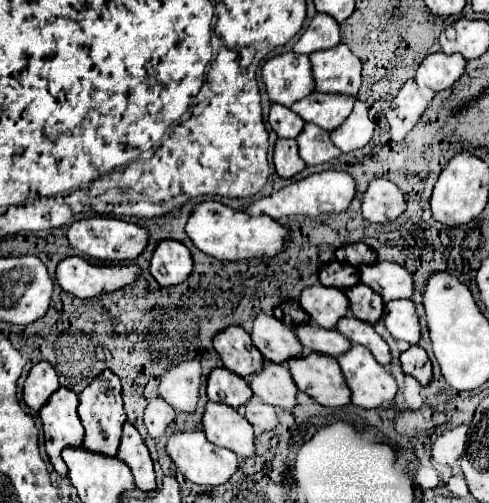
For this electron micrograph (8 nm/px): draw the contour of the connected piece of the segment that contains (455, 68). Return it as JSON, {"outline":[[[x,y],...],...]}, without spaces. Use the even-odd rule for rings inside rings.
{"outline":[[[432,53],[420,63],[416,73],[416,83],[430,87],[432,91],[444,91],[462,77],[464,67],[466,61],[460,55]]]}

